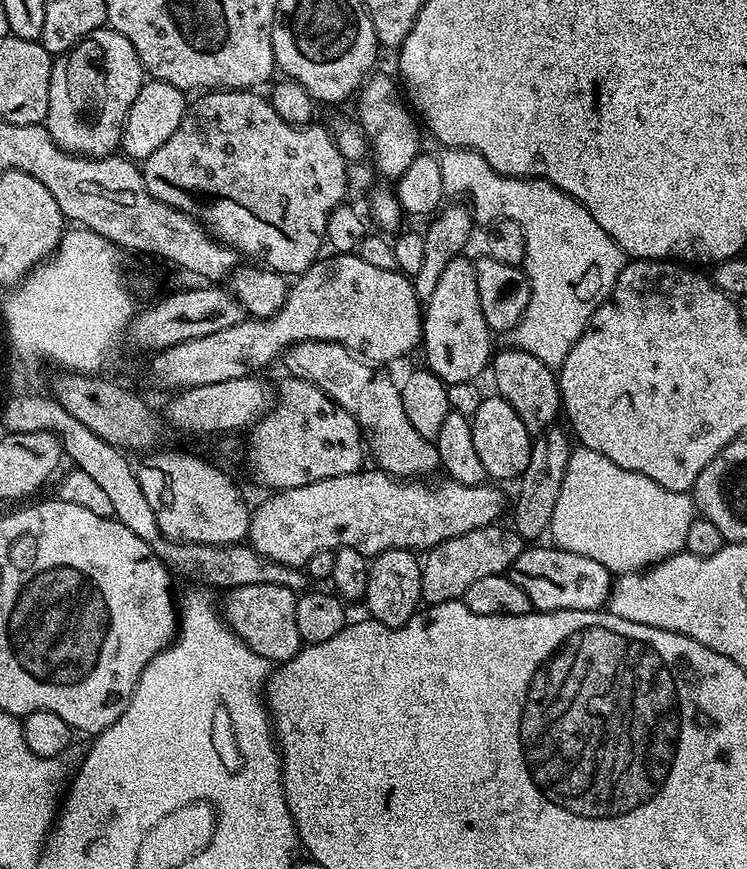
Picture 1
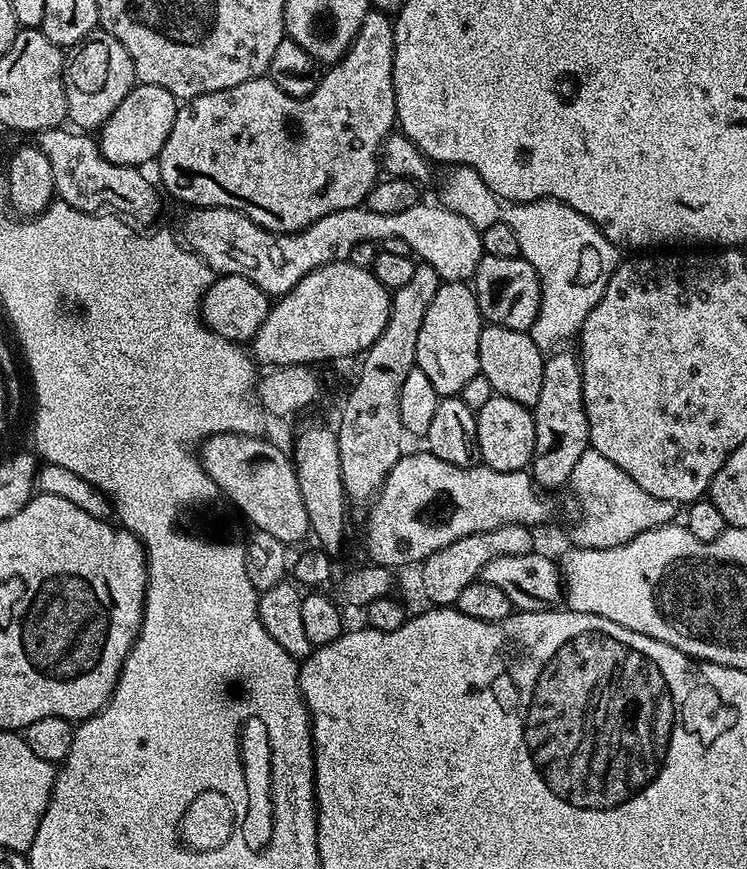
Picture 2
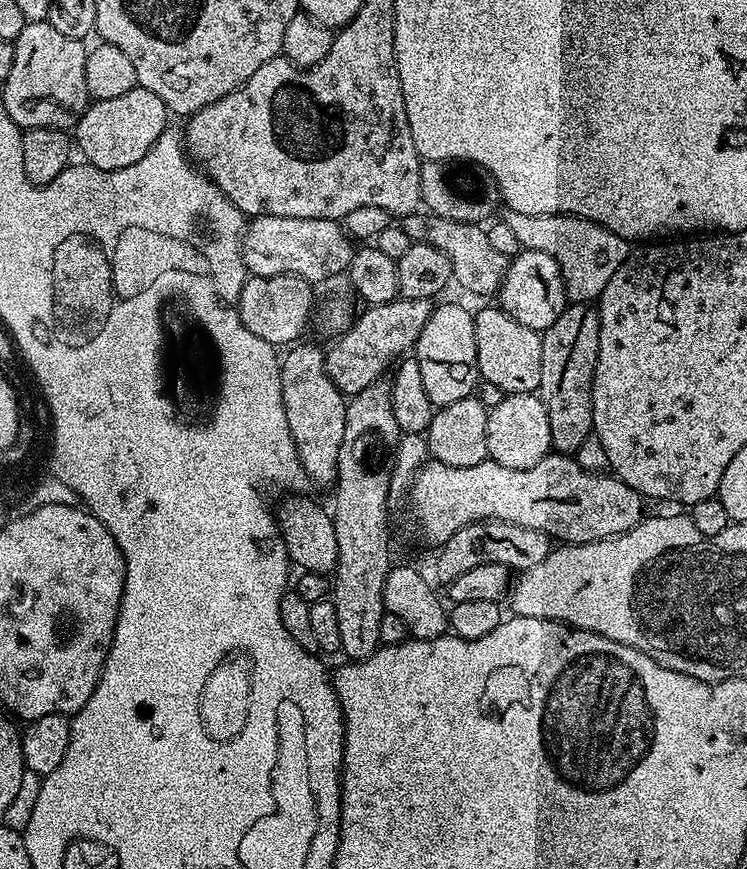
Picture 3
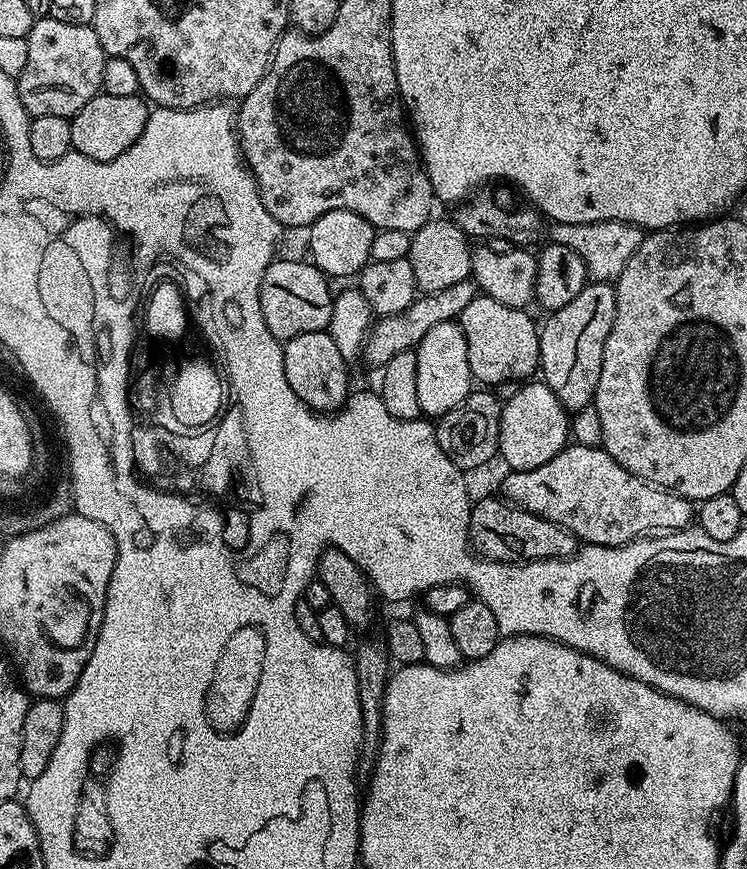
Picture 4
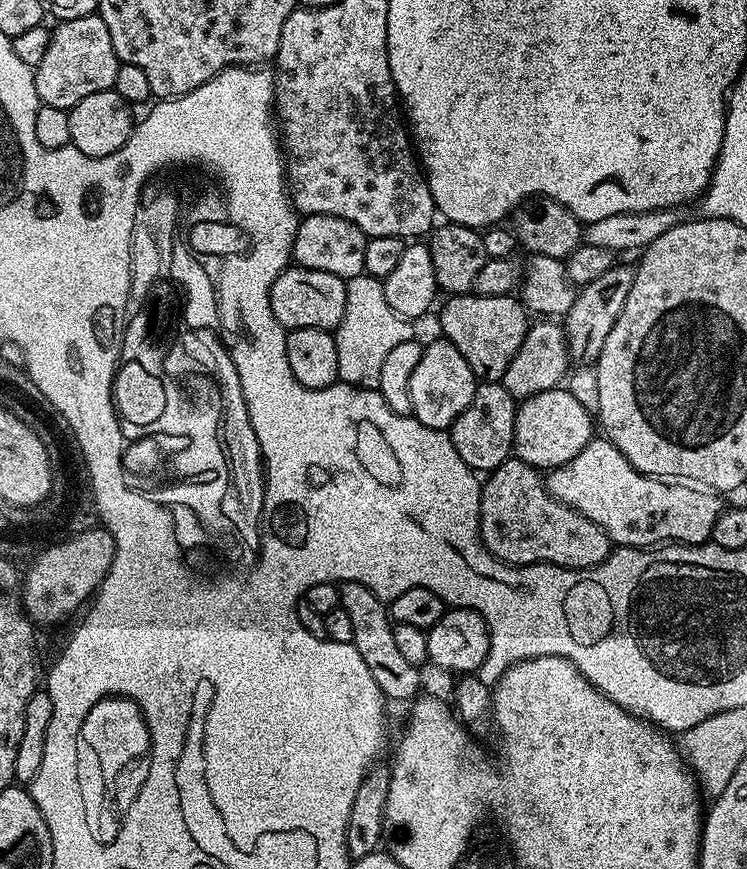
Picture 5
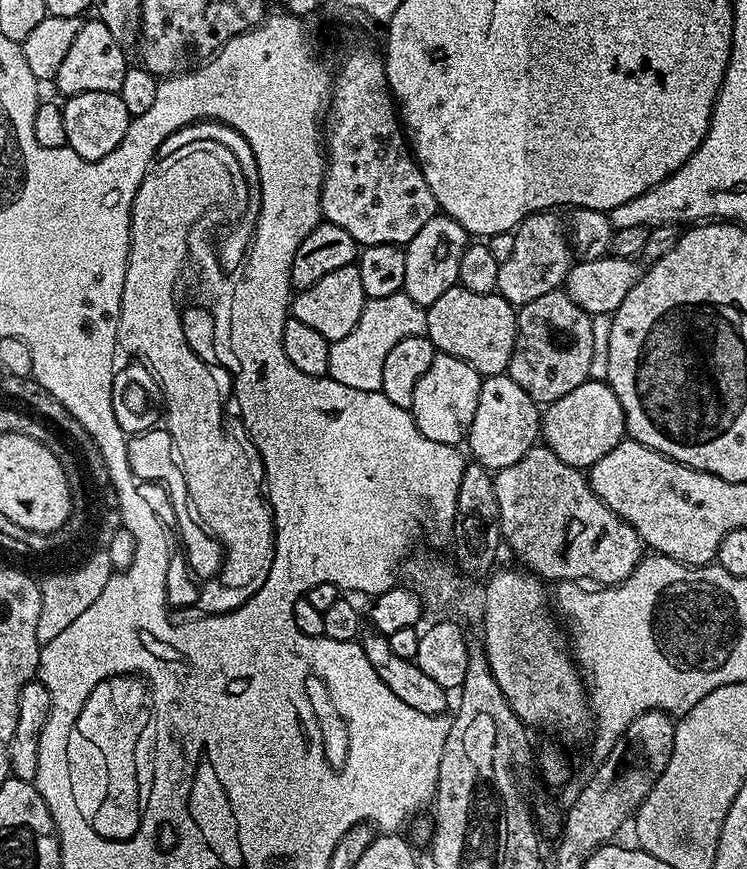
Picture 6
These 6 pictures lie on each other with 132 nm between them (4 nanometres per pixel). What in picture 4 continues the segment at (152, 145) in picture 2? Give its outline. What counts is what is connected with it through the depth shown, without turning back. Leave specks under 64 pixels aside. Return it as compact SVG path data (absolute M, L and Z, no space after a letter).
M101 91L90 98L90 102L86 102L86 106L82 106L76 116L71 117L70 138L73 149L86 154L86 158L110 162L118 158L118 154L126 154L126 150L130 150L130 146L138 142L142 130L146 130L149 111L149 101L139 95L119 96Z

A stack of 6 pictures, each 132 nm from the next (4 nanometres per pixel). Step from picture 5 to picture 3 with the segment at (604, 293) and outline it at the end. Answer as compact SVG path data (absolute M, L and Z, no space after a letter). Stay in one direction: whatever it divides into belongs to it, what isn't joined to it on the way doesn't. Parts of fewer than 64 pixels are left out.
M572 302L564 309L562 314L558 314L558 322L554 322L554 326L550 326L542 334L542 382L538 389L538 395L541 402L546 406L546 418L550 420L550 438L552 439L553 449L560 454L574 454L578 450L578 446L582 446L582 442L586 442L588 436L593 435L592 419L594 418L594 410L592 409L592 383L594 382L594 370L598 362L598 330L600 329L599 311L591 303L588 302Z

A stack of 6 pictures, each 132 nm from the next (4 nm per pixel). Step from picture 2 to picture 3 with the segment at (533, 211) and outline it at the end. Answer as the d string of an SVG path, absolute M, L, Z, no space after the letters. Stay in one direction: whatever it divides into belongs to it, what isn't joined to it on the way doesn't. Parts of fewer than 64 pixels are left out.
M505 211L502 219L514 230L521 249L542 250L550 254L562 270L564 291L569 301L592 302L606 290L614 270L622 266L630 251L629 241L606 230L601 224L584 220L580 216L551 216L550 214L518 214Z

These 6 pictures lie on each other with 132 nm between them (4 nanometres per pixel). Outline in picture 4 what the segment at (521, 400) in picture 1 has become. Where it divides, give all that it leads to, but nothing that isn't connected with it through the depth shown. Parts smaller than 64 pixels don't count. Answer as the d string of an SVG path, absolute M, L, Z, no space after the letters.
M477 294L474 302L462 310L458 323L466 334L466 354L470 358L473 381L480 383L481 380L484 383L481 385L495 386L511 380L524 382L537 375L540 366L540 330L537 321L532 321L528 314L523 308L502 306L502 302L494 302L494 298L483 294Z

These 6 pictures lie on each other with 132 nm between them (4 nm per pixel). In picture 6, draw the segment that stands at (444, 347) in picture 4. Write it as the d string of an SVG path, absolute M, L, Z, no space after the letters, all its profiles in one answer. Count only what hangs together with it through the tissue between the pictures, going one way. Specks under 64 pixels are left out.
M441 352L430 362L430 370L418 378L418 386L414 386L414 402L411 406L411 414L418 430L426 434L433 442L446 442L447 444L463 445L468 438L470 422L474 422L474 410L478 410L478 390L482 377L474 366L462 362L462 358L454 358L450 354Z

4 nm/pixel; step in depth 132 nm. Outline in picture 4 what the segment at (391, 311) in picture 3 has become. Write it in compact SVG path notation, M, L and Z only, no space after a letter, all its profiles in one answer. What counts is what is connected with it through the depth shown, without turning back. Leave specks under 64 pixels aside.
M469 278L458 282L455 286L446 286L446 290L441 292L417 295L416 301L410 306L406 306L406 310L402 310L402 314L379 317L375 321L372 331L368 333L368 339L364 342L363 363L366 362L370 367L376 368L375 370L380 370L383 369L386 362L390 362L390 358L403 352L413 351L416 345L422 342L422 338L426 338L426 330L438 326L438 322L456 320L462 314L462 310L466 310L466 306L470 306L470 302L474 302L477 294L476 282Z

